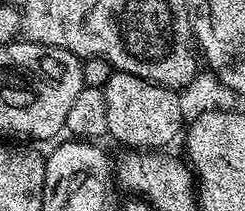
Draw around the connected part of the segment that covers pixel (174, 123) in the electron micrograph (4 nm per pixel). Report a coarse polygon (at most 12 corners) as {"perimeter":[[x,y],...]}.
{"perimeter":[[114,71],[108,137],[160,151],[186,125],[181,94]]}

